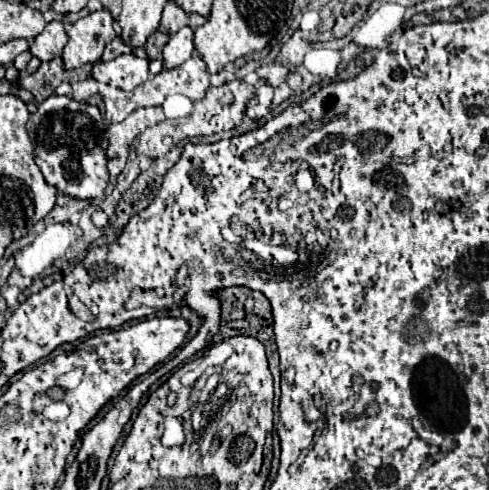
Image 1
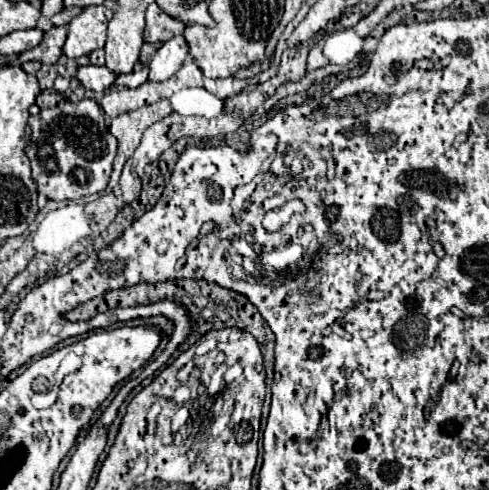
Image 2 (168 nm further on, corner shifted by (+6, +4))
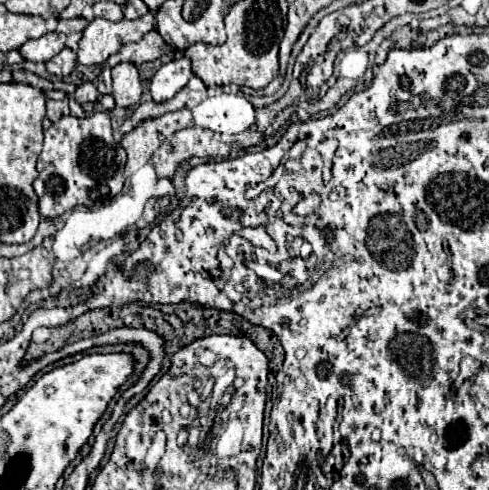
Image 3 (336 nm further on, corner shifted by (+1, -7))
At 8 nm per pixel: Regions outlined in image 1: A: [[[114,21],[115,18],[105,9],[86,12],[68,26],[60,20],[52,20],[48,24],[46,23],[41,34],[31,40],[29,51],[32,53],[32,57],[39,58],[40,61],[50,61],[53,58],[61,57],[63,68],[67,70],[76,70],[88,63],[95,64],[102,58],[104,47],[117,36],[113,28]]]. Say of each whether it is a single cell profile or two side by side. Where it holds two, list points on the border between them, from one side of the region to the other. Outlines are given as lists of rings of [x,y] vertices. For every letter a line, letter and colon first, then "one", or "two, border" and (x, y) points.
A: two, border (66, 26), (64, 31), (67, 41), (61, 49), (61, 56)

